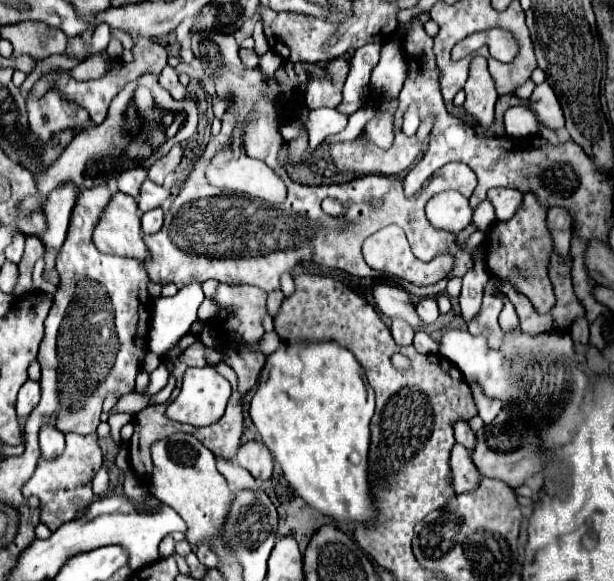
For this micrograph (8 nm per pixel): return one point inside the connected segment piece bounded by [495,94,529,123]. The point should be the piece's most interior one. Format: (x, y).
(504, 102)

